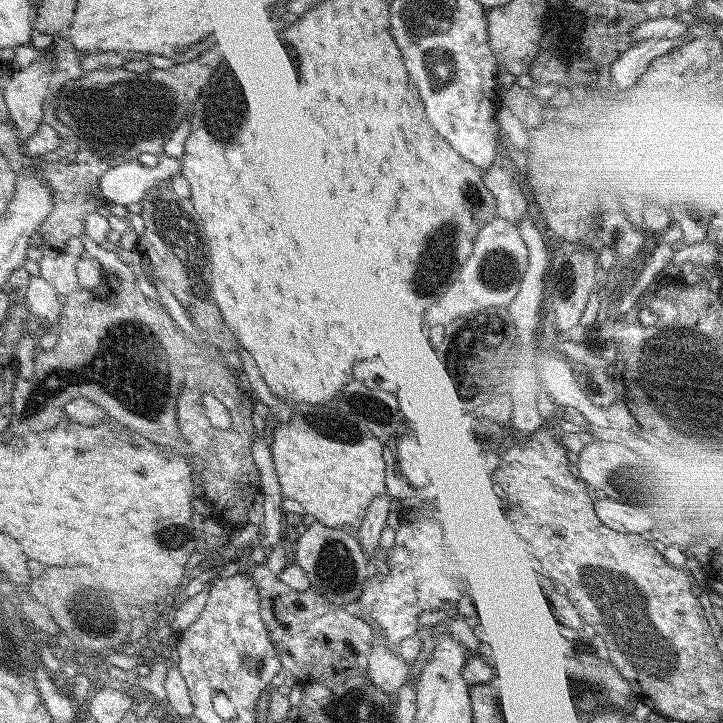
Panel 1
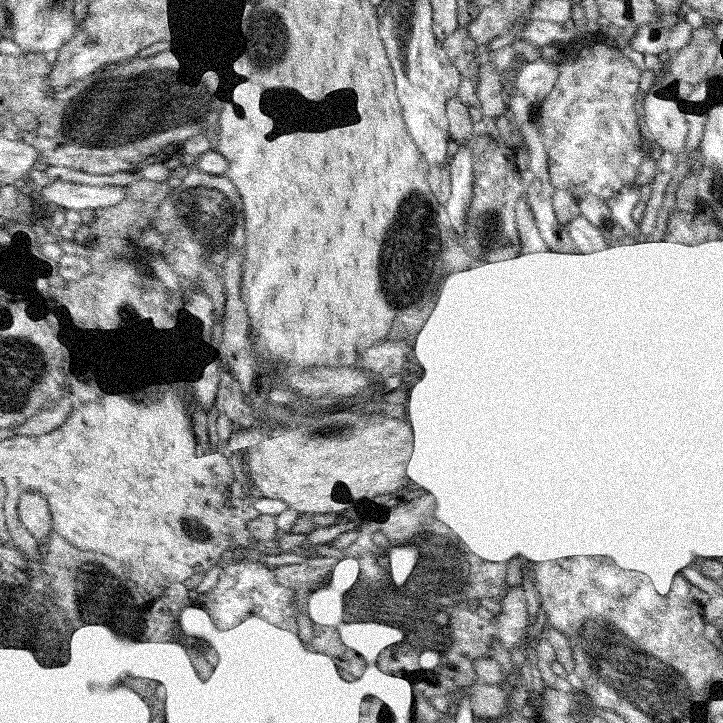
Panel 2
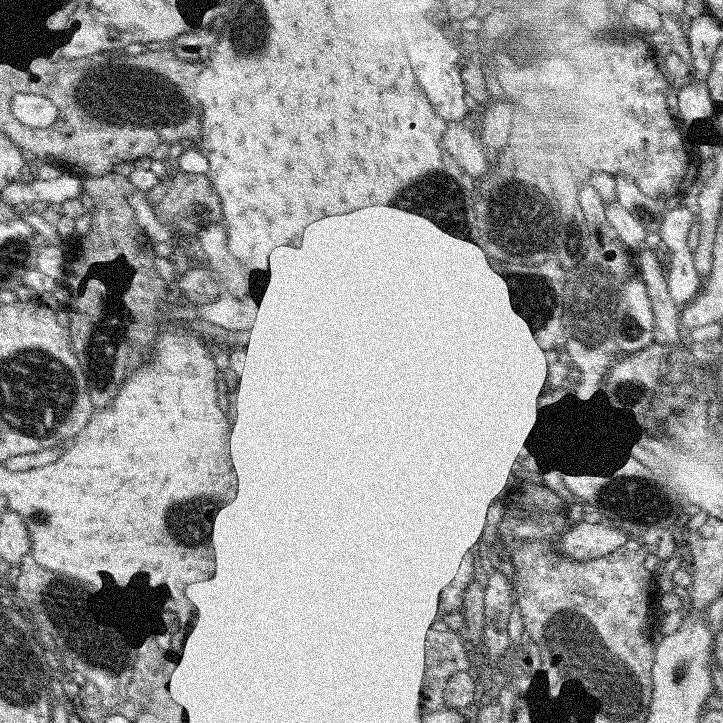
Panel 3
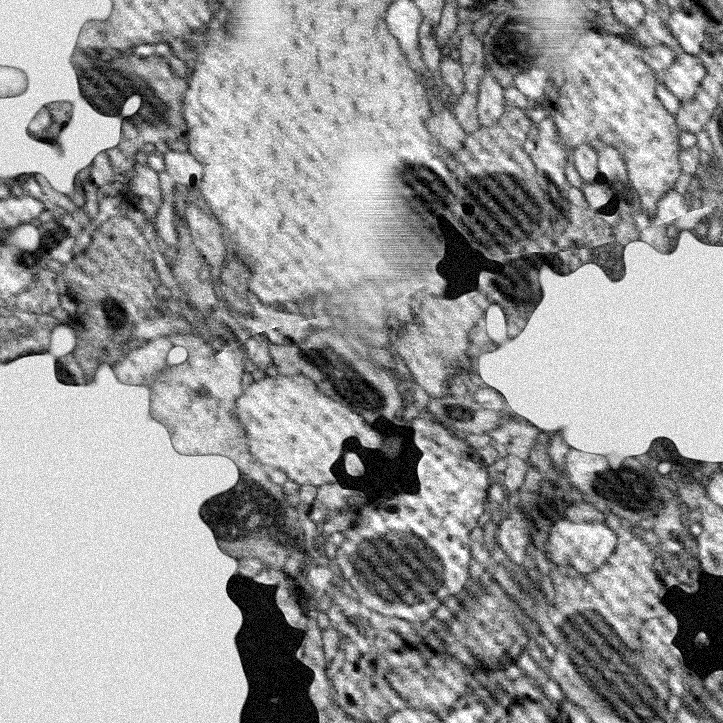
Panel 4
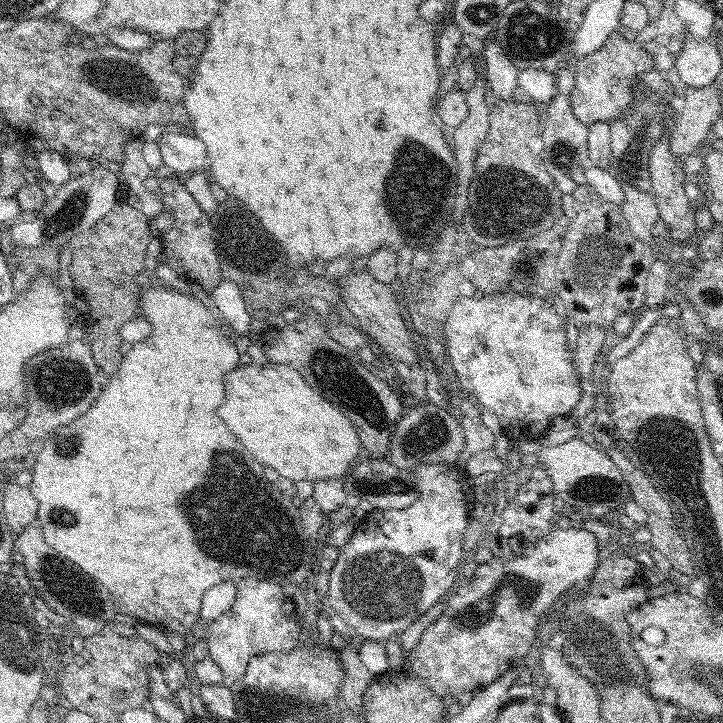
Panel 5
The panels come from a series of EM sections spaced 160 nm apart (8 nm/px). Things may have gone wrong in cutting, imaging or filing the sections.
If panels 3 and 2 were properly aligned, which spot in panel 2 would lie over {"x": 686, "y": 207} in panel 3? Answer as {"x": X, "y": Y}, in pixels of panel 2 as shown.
{"x": 644, "y": 208}

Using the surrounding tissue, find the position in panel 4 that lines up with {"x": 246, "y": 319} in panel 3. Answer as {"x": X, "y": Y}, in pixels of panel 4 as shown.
{"x": 242, "y": 330}

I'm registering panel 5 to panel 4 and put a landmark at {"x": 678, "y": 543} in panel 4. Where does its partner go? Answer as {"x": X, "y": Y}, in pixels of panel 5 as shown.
{"x": 672, "y": 536}

